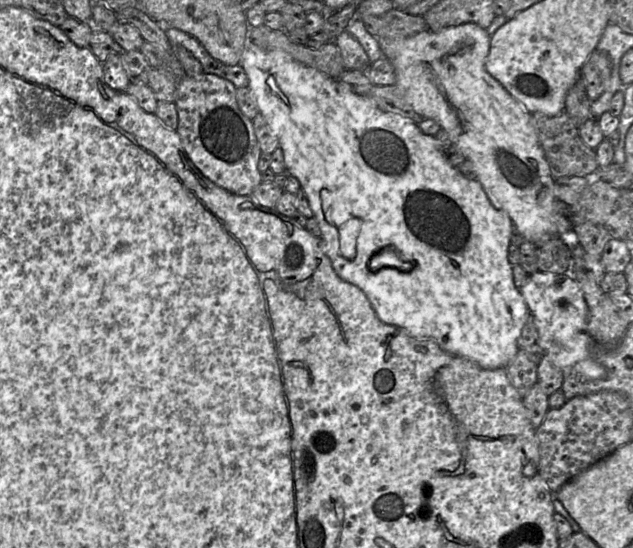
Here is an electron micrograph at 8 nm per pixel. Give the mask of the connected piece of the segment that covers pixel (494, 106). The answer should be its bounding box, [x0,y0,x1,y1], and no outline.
[395,23,574,246]

